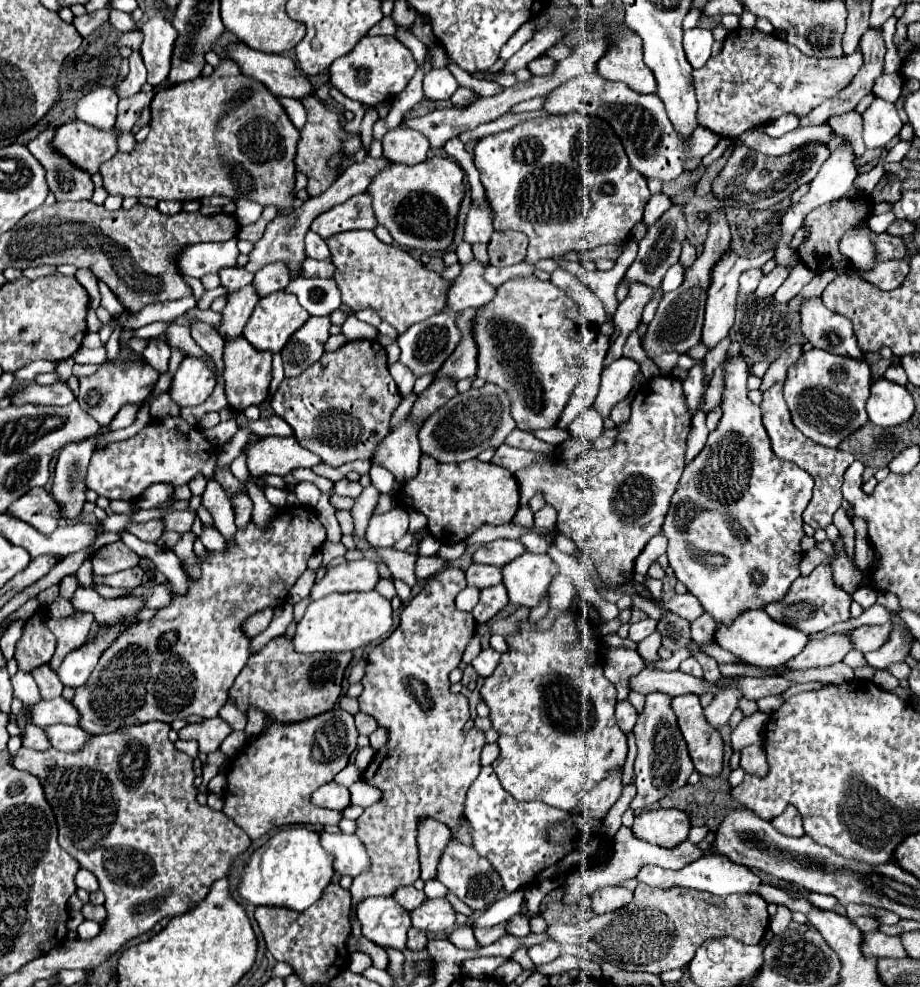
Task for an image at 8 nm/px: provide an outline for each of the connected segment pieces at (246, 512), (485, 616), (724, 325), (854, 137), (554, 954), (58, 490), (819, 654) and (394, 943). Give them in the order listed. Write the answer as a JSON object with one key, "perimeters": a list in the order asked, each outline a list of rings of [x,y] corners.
{"perimeters":[[[[239,493],[233,503],[237,505],[237,515],[235,515],[235,525],[237,527],[245,527],[251,519],[251,511],[253,511],[253,503],[251,499],[247,497],[247,493]]],[[[495,585],[495,587],[487,587],[481,591],[481,599],[477,603],[477,607],[473,609],[473,617],[477,621],[489,621],[493,619],[505,605],[509,603],[507,597],[507,589],[505,585]]],[[[725,253],[725,257],[713,267],[713,281],[707,291],[705,323],[701,333],[701,343],[711,351],[721,339],[729,335],[735,321],[735,295],[739,289],[739,275],[743,269],[763,265],[755,259],[741,259],[735,253]]],[[[849,111],[841,117],[835,117],[829,121],[829,125],[833,127],[833,131],[851,145],[855,157],[859,159],[863,153],[865,153],[865,147],[863,147],[863,141],[861,141],[861,133],[863,133],[863,119],[859,113],[855,111]]],[[[543,941],[543,943],[539,943],[539,945],[533,945],[533,947],[529,947],[527,949],[527,955],[531,957],[531,961],[535,963],[535,965],[543,965],[543,963],[551,963],[551,961],[555,961],[557,957],[561,957],[563,955],[563,949],[561,949],[561,945],[557,943],[557,941]]],[[[95,437],[83,439],[79,443],[69,443],[59,451],[55,465],[55,479],[51,497],[61,507],[63,515],[59,525],[65,525],[67,519],[79,519],[85,505],[85,475],[95,447]]],[[[833,633],[823,639],[811,639],[799,657],[787,663],[789,669],[809,669],[827,667],[843,661],[843,657],[853,649],[849,633]]],[[[367,897],[357,905],[363,935],[383,949],[405,949],[411,915],[393,897]]]]}

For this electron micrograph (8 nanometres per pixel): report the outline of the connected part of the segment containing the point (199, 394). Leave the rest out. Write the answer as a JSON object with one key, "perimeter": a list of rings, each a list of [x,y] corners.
{"perimeter":[[[185,357],[173,377],[169,395],[179,407],[203,403],[215,387],[215,375],[207,361],[199,357]]]}

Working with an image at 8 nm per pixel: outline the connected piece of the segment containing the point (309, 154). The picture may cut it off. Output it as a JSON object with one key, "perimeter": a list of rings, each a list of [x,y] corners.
{"perimeter":[[[307,97],[303,99],[303,105],[307,109],[307,123],[305,127],[301,129],[301,139],[299,139],[299,145],[297,145],[297,155],[295,155],[295,165],[297,165],[297,171],[305,173],[307,175],[307,193],[309,197],[315,197],[319,193],[323,193],[323,189],[331,187],[331,183],[335,181],[335,177],[339,175],[337,173],[337,167],[329,167],[327,161],[335,155],[335,153],[341,153],[341,159],[343,157],[349,157],[353,153],[357,153],[361,149],[361,137],[359,135],[351,135],[347,133],[341,123],[339,123],[339,117],[337,113],[329,111],[317,97]]]}

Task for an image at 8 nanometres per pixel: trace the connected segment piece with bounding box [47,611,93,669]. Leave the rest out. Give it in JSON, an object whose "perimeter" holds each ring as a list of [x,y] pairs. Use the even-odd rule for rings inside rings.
{"perimeter":[[[75,613],[73,617],[67,619],[49,619],[47,627],[51,629],[51,633],[57,639],[57,649],[53,659],[49,661],[51,669],[59,669],[59,665],[63,663],[65,655],[69,651],[79,649],[79,645],[83,645],[89,637],[89,629],[91,629],[91,615],[89,613]]]}

